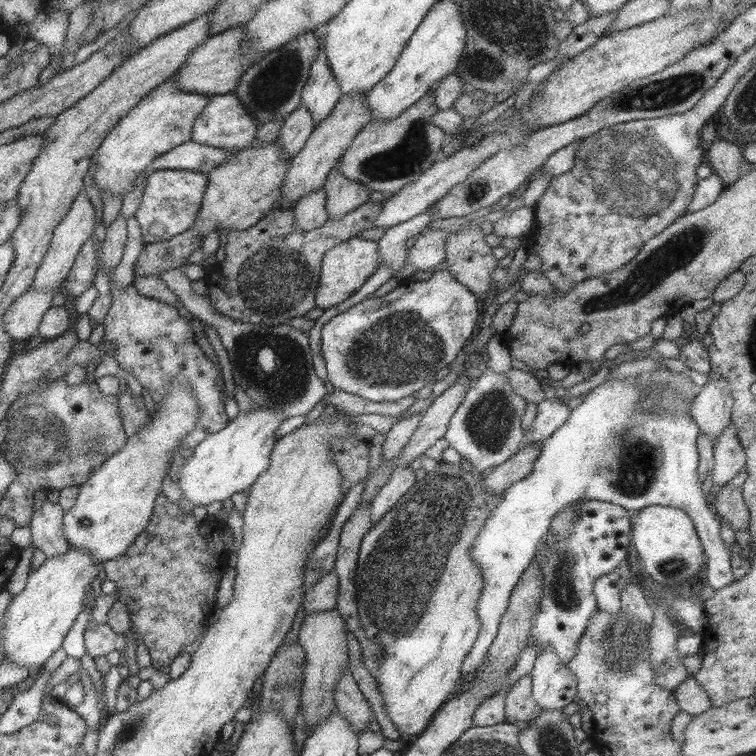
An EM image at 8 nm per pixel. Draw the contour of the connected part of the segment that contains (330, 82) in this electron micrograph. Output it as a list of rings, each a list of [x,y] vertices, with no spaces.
[[[323,34],[319,35],[317,54],[311,62],[309,74],[300,94],[300,102],[311,114],[313,124],[319,124],[327,114],[331,114],[335,102],[341,95],[339,82],[331,74],[331,68],[323,48]]]

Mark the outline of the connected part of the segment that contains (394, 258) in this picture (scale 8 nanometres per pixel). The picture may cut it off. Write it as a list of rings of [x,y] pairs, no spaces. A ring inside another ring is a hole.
[[[429,208],[422,214],[417,214],[399,225],[386,229],[383,236],[376,241],[378,264],[388,267],[393,275],[401,272],[406,258],[405,241],[419,233],[421,229],[425,229],[432,220],[434,220],[434,215]]]

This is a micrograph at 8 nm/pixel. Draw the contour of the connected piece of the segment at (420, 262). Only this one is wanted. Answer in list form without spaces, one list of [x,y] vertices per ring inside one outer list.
[[[433,230],[415,239],[415,243],[409,248],[408,258],[417,271],[427,271],[444,262],[446,234],[441,230]]]

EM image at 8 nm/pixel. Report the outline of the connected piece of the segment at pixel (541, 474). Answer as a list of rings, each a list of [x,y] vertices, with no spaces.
[[[637,377],[612,378],[597,385],[587,393],[582,403],[569,411],[569,417],[555,429],[543,442],[543,447],[535,460],[531,473],[523,479],[515,481],[503,492],[499,503],[491,509],[483,521],[483,528],[479,529],[477,537],[471,544],[469,556],[475,560],[483,578],[483,587],[477,603],[475,603],[475,616],[479,620],[479,633],[467,651],[460,668],[461,679],[468,681],[479,666],[481,659],[486,656],[489,645],[498,632],[501,615],[507,608],[509,597],[515,583],[520,580],[521,573],[533,560],[535,549],[540,546],[542,536],[550,526],[550,520],[561,508],[575,500],[599,500],[622,506],[626,511],[638,510],[651,505],[670,506],[683,510],[695,527],[699,537],[703,555],[707,556],[705,584],[713,590],[723,588],[733,581],[731,572],[730,552],[719,536],[720,524],[717,513],[707,508],[705,495],[701,490],[701,481],[698,480],[698,452],[696,447],[697,436],[700,433],[695,421],[690,417],[691,399],[681,403],[679,413],[665,413],[665,411],[649,411],[639,407],[639,400],[649,389],[643,391],[643,385],[637,384]]]

